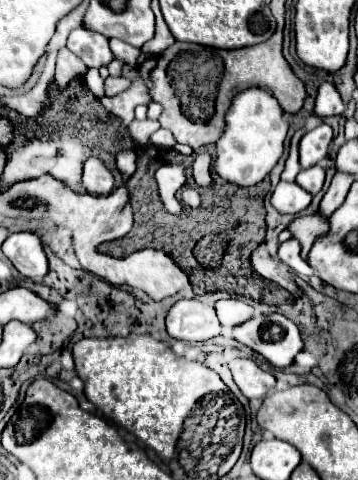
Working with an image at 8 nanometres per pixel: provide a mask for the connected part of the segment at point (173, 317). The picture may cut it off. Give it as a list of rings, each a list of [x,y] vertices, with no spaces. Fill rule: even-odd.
[[[195,299],[177,301],[169,309],[165,323],[167,323],[167,333],[173,339],[187,341],[187,337],[189,337],[187,343],[207,341],[221,333],[221,325],[215,315],[215,309],[211,305],[199,303]],[[199,335],[207,335],[207,339],[197,339]]]

